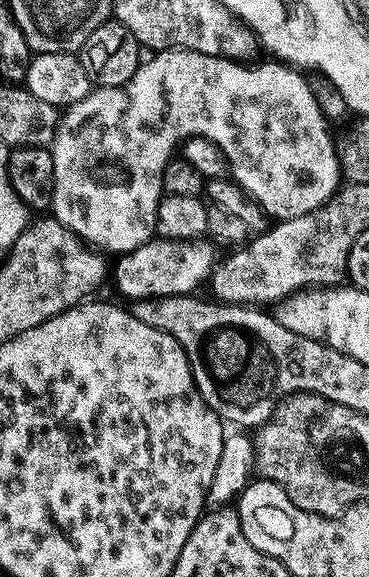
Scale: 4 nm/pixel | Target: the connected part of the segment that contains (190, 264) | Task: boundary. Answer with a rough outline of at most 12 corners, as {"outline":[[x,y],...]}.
{"outline":[[154,236],[116,259],[128,300],[192,295],[212,275],[205,236]]}

